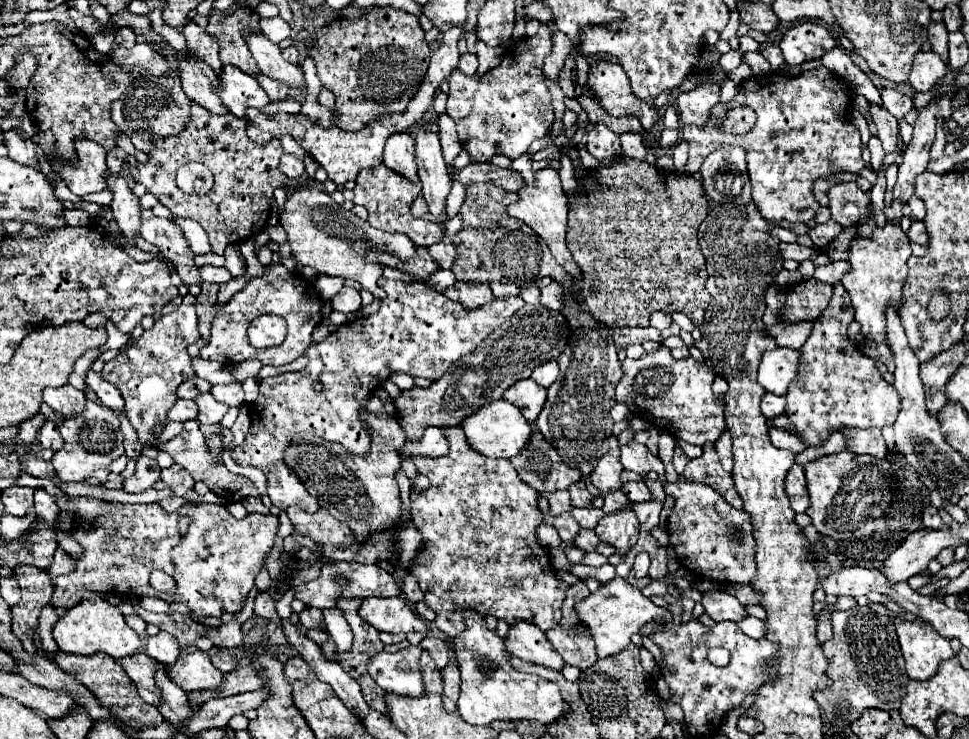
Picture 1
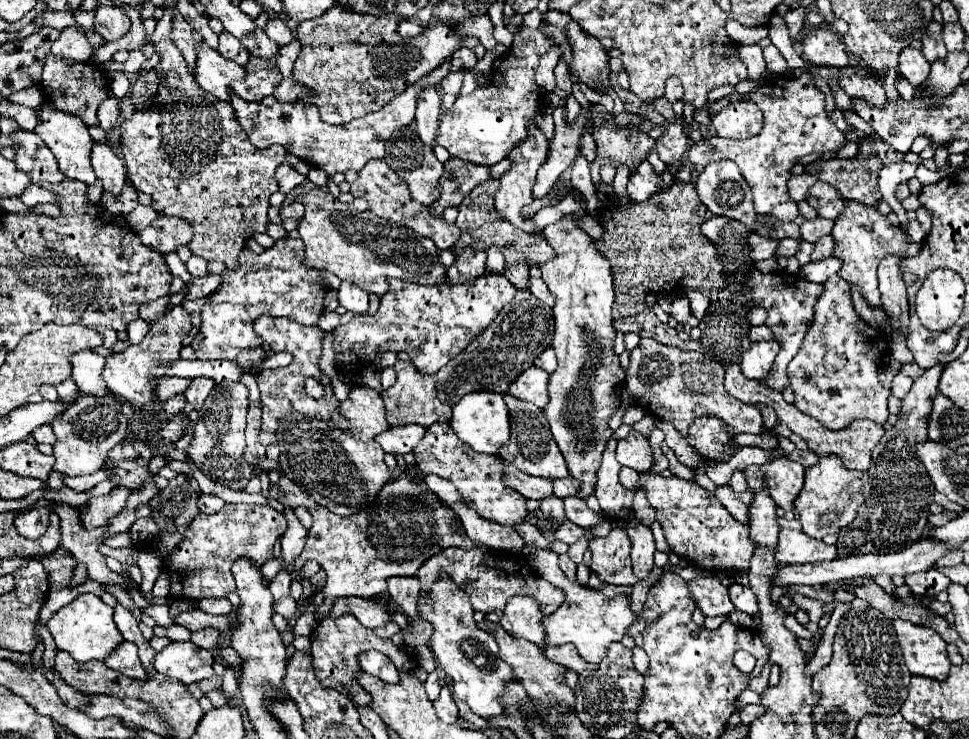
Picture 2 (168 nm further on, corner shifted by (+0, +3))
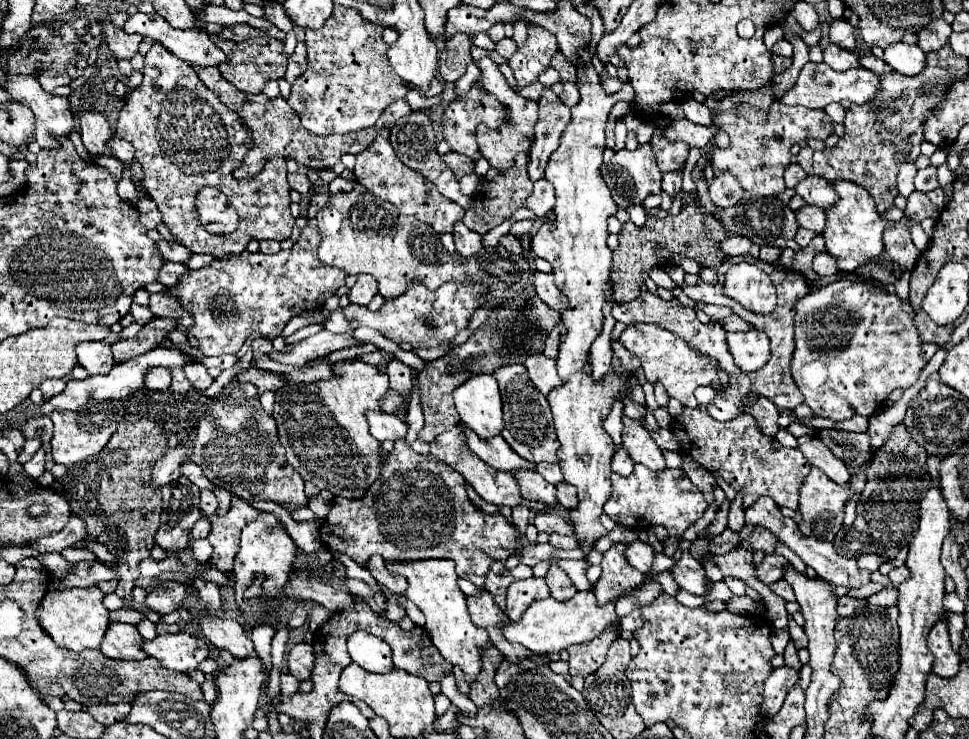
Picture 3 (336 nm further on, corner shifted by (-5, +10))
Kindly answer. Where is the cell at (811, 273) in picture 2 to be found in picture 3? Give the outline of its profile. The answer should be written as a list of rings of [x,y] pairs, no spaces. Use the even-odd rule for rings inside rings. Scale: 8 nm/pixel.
[[[827,251],[819,253],[813,261],[813,271],[821,277],[827,277],[827,275],[835,275],[837,273],[837,259],[831,259],[831,255]]]

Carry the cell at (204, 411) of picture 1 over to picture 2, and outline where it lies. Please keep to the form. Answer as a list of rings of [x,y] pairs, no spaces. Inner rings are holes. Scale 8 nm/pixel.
[[[194,378],[190,382],[190,386],[184,390],[184,396],[188,402],[194,404],[194,408],[202,408],[206,396],[210,394],[210,390],[216,386],[216,382],[210,382],[210,378]]]

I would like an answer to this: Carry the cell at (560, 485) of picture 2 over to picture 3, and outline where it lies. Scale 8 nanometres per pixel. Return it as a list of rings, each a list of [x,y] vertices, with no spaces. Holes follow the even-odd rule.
[[[539,463],[539,465],[535,467],[535,471],[537,471],[545,481],[549,481],[549,483],[553,483],[553,485],[565,481],[559,463]]]

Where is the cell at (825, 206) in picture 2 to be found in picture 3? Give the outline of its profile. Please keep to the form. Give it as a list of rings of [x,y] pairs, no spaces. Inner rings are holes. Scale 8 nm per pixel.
[[[807,177],[795,187],[795,191],[809,205],[815,205],[815,207],[821,207],[821,209],[829,209],[837,203],[837,195],[835,195],[831,181],[827,181],[823,177]]]

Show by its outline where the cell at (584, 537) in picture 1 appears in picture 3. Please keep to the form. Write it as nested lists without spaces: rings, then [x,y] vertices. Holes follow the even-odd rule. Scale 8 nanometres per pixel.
[[[539,513],[535,517],[535,527],[537,531],[545,531],[545,533],[557,533],[557,535],[573,535],[573,525],[571,521],[553,515],[553,513]]]

